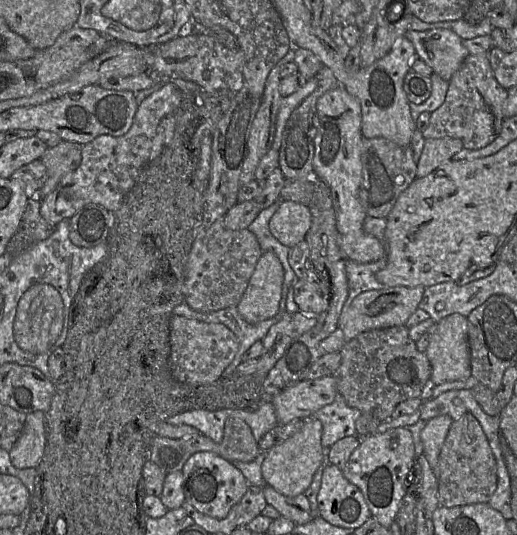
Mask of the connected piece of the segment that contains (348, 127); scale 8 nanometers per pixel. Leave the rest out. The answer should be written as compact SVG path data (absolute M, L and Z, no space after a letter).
M339 85L323 94L317 100L316 108L319 127L314 139L313 171L314 176L324 181L331 190L338 246L347 260L359 263L377 261L385 254L385 249L378 239L363 230L363 221L367 213L359 199L363 149L361 105L357 98Z

